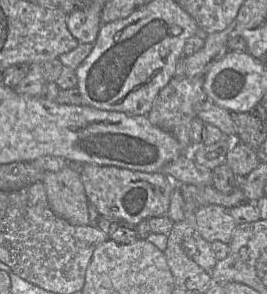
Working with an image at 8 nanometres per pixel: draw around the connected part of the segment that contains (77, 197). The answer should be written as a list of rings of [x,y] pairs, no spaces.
[[[78,167],[46,171],[42,182],[49,205],[56,215],[73,225],[89,224],[89,200]]]

